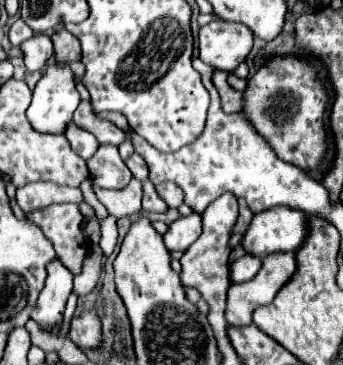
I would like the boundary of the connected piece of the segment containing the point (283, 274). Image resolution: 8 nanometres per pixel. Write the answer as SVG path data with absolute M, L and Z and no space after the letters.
M296 252L270 254L264 258L260 272L242 284L232 284L228 290L226 320L232 326L252 322L252 312L274 300L276 292L296 272Z

